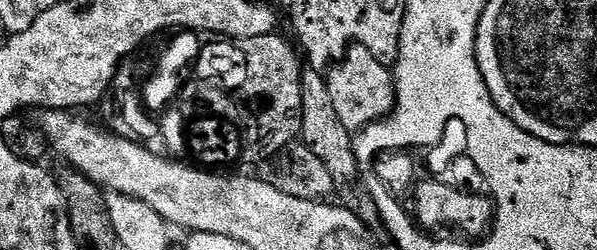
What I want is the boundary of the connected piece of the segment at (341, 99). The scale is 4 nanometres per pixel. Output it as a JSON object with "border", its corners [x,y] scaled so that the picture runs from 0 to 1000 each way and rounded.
{"border":[[[598,172],[588,176],[575,208],[570,248],[548,288],[546,312],[549,320],[544,324],[543,348],[549,360],[548,408],[563,444],[573,504],[586,532],[596,532],[618,492],[655,460],[663,416],[663,364],[658,328],[653,328],[653,284],[633,244],[626,244],[620,196]]]}

